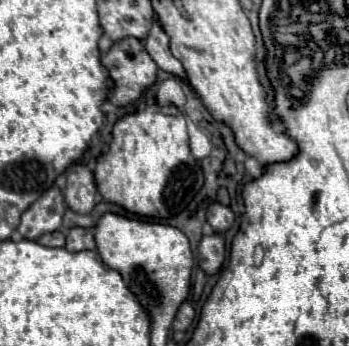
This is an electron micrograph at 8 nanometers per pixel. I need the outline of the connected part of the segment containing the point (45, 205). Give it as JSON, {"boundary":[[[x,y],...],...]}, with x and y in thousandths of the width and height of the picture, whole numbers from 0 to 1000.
{"boundary":[[[149,540],[63,616],[52,668],[69,691],[103,697],[115,679],[166,668],[178,656],[183,610],[189,610],[183,569],[160,540]]]}

